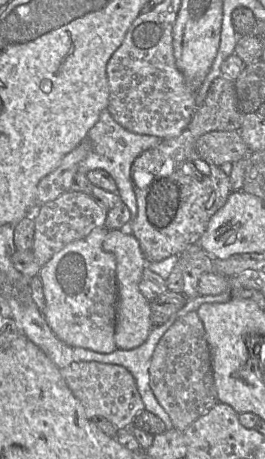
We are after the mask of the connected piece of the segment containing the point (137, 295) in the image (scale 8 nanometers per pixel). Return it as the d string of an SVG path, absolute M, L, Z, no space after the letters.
M126 229L109 230L102 244L106 252L112 253L116 258L117 268L117 303L115 344L117 349L130 350L143 344L151 329L154 327L151 321L150 302L143 296L139 289L146 259L141 250L138 239Z

